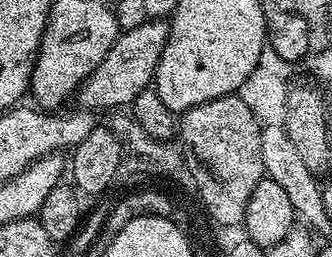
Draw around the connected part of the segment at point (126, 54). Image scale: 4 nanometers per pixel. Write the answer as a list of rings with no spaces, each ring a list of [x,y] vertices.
[[[149,20],[138,28],[123,31],[109,48],[108,55],[80,86],[80,106],[112,110],[115,106],[131,107],[135,98],[153,85],[156,76],[156,66],[164,51],[168,39],[169,23],[164,20]]]

